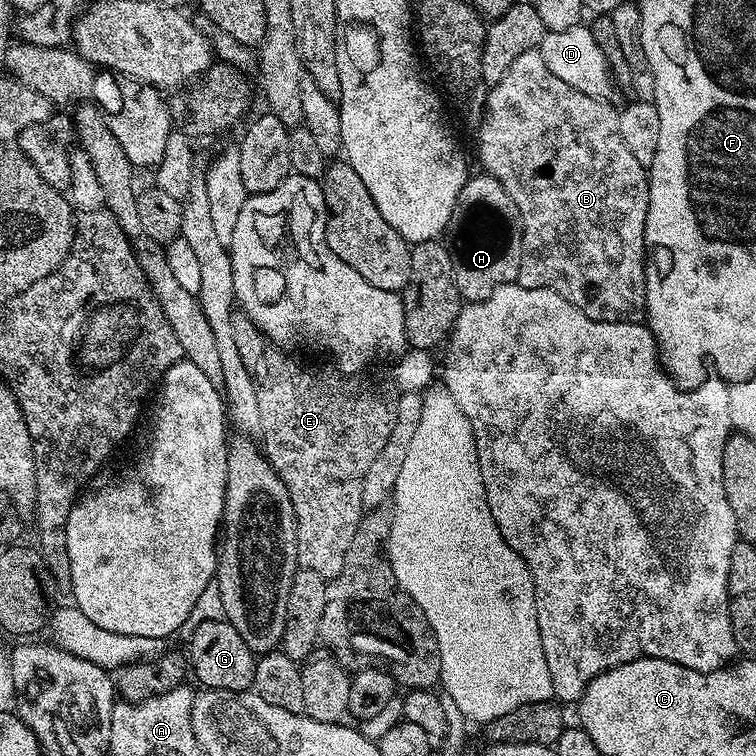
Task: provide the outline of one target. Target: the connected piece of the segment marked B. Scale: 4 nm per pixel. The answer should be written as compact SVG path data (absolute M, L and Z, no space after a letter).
M539 50L521 54L510 65L510 70L497 84L491 85L488 90L488 100L484 103L484 111L479 117L480 137L476 144L480 147L480 164L487 175L492 176L510 194L514 206L518 206L520 225L524 228L522 234L522 258L518 266L517 284L527 288L545 288L562 294L582 314L595 320L618 322L619 320L631 321L635 312L644 312L644 295L646 282L644 281L644 266L646 263L646 249L644 246L644 231L646 230L646 210L650 206L650 190L648 189L648 173L646 168L639 164L638 159L630 154L630 149L625 145L619 125L619 111L608 105L607 99L590 94L582 94L582 90L574 90L574 86L566 86L562 78L550 74L546 70L546 62L542 62Z

